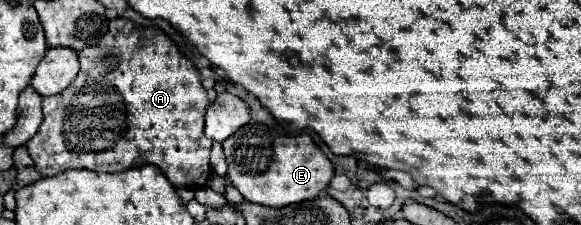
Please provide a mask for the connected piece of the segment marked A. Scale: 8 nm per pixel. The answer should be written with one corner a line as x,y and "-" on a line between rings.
116,18
116,20
110,22
108,32
102,38
102,42
96,44
96,46
84,48
78,54
78,58
80,58
80,72
78,72
76,80
64,92
44,98
44,120
42,120
36,136
26,144
30,156
32,156
34,164
36,164
36,170
40,174
44,174
44,176
58,176
58,174
62,174
66,170
122,172
122,170
128,170
128,168
136,168
140,164
152,164
152,166
158,166
162,170
162,174
174,186
186,186
186,188
202,188
202,186
206,186
206,182
212,176
212,170
210,170
212,140
206,138
206,134
204,134
204,112
206,112
206,106
210,102
208,102
206,90
204,90
204,86
200,82
200,74
198,74
196,66
188,58
180,56
180,50
176,48
176,44
170,42
166,36
162,36
162,32
156,26
136,26
134,22
130,22
126,18

